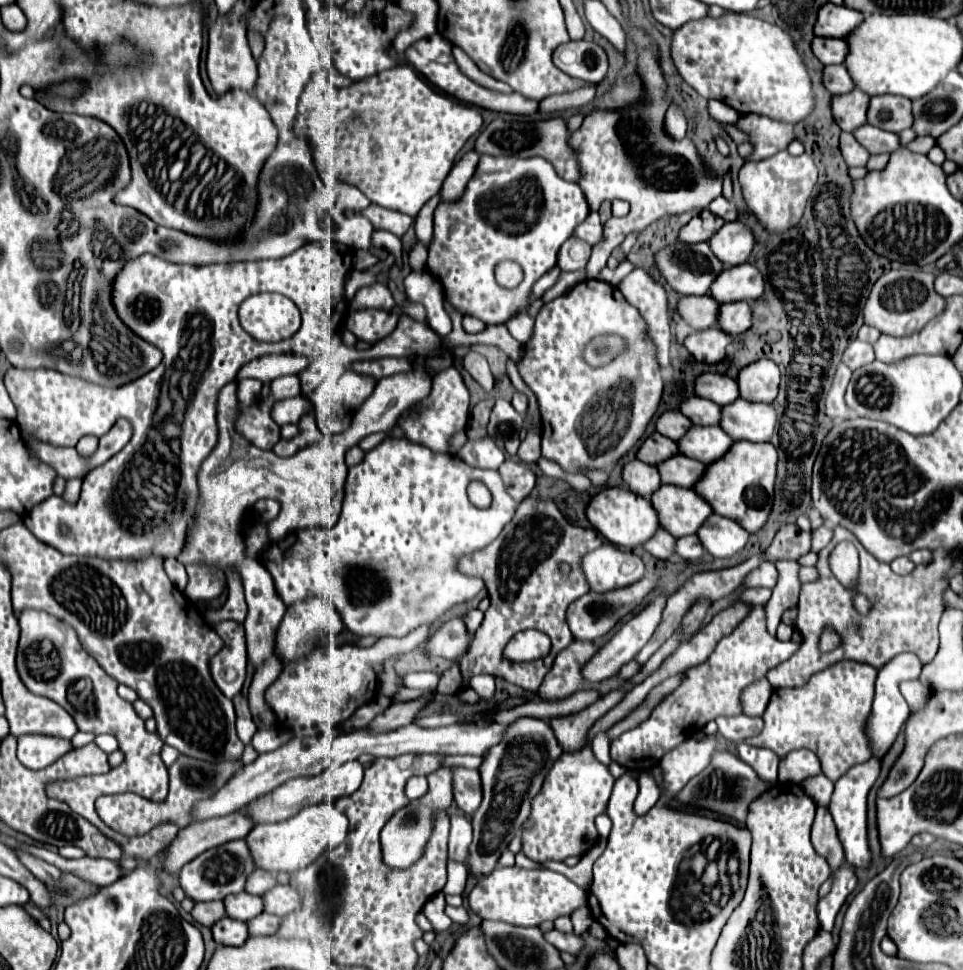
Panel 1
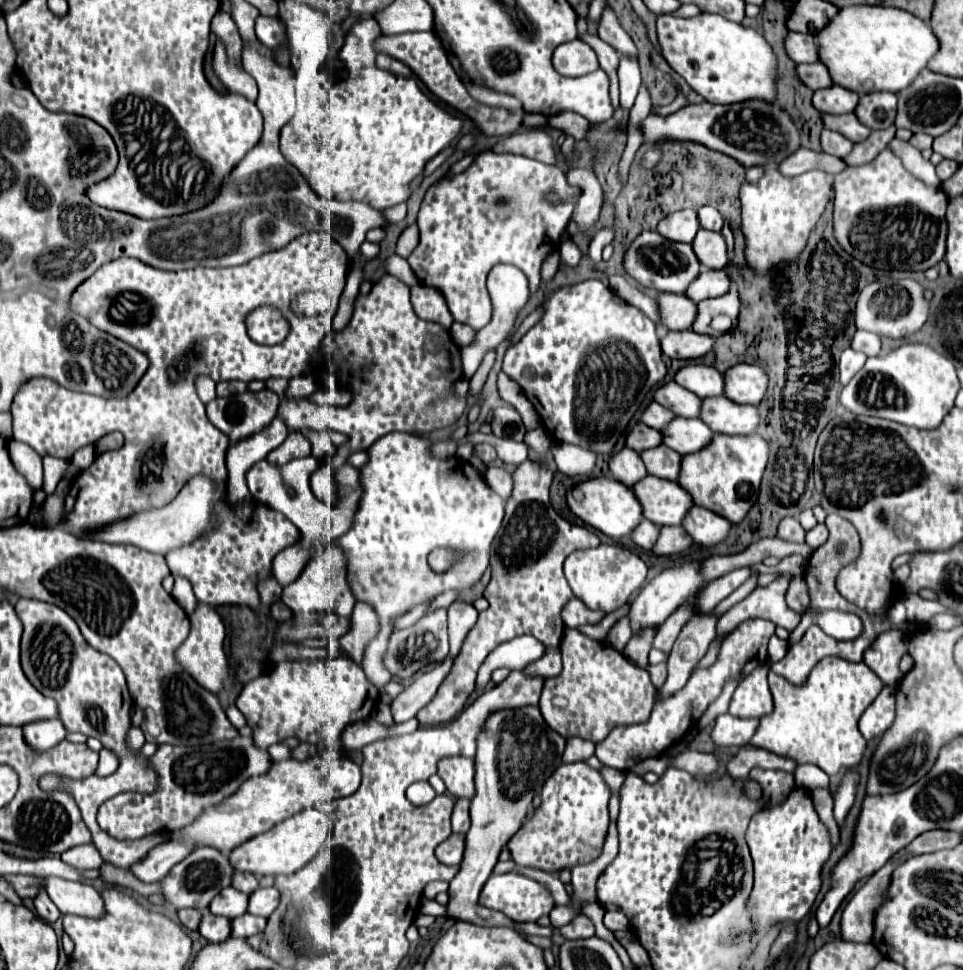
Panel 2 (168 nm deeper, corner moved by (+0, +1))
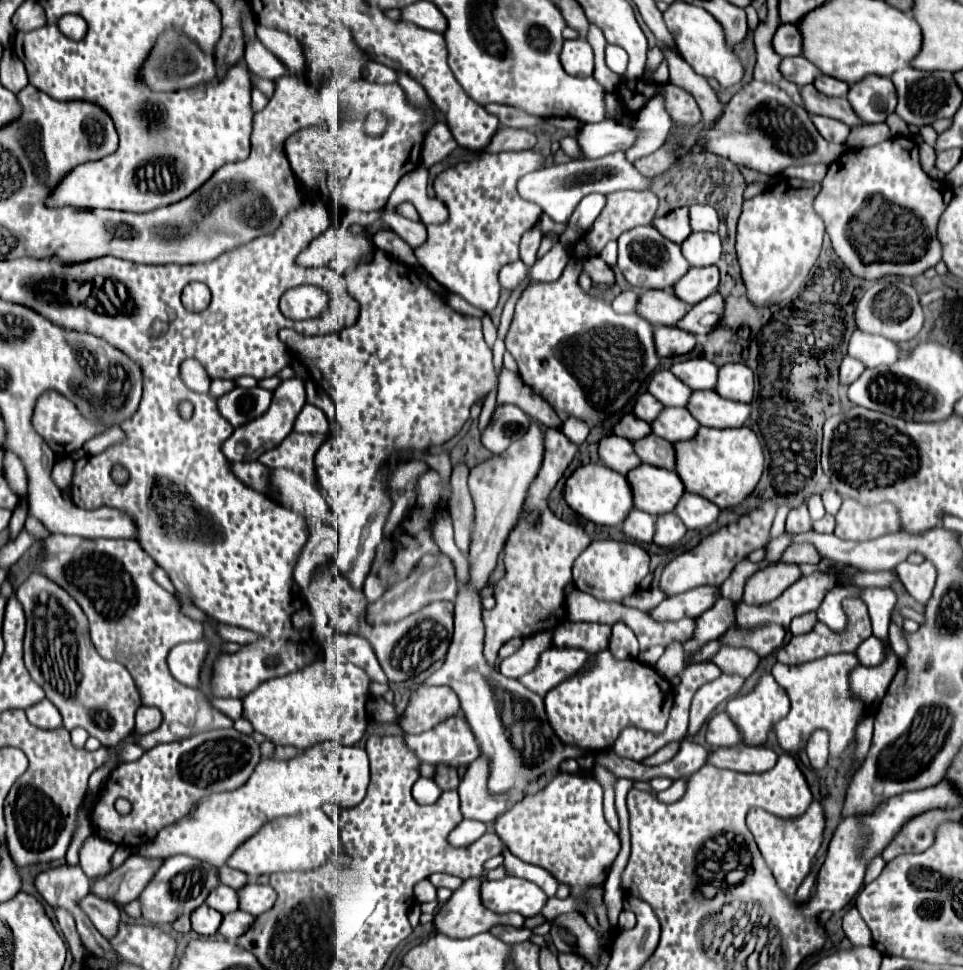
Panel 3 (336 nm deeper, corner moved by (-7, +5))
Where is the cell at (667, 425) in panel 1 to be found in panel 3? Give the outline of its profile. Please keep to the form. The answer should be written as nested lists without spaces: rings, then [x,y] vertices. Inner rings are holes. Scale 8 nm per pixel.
[[[644,392],[644,394],[640,394],[640,396],[636,398],[634,414],[636,414],[638,418],[646,420],[646,422],[652,422],[652,420],[658,416],[658,412],[660,412],[662,408],[664,408],[664,406],[662,406],[662,404],[652,396],[652,394]]]

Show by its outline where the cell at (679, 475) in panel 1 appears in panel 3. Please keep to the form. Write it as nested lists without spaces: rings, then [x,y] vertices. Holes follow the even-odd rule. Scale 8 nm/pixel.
[[[648,434],[644,440],[634,440],[632,446],[636,448],[636,454],[640,456],[642,462],[664,468],[664,470],[676,468],[674,446],[668,444],[668,440],[660,440],[658,436]]]

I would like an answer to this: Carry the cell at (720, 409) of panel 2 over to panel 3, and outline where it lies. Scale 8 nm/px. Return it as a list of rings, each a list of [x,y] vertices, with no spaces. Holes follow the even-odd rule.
[[[714,390],[694,392],[686,410],[700,422],[700,426],[710,428],[738,428],[744,426],[750,416],[748,404],[720,398]]]

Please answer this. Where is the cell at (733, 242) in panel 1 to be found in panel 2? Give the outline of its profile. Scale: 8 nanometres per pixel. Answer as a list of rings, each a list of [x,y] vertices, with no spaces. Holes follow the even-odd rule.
[[[701,230],[697,232],[693,240],[693,250],[697,252],[699,262],[705,268],[715,268],[721,270],[729,264],[729,252],[727,252],[727,242],[721,232],[709,232]]]

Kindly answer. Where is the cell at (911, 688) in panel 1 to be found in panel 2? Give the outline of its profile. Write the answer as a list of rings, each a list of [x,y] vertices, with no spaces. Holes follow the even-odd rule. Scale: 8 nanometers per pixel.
[[[885,632],[873,648],[865,652],[865,664],[883,680],[885,686],[895,688],[901,682],[901,676],[905,676],[899,668],[901,658],[907,654],[909,638],[901,636],[901,632]]]

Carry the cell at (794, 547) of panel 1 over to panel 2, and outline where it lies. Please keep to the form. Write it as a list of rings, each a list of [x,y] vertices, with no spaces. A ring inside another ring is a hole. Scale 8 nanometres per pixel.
[[[783,518],[777,530],[777,536],[785,542],[797,542],[797,544],[805,542],[805,530],[795,518]]]

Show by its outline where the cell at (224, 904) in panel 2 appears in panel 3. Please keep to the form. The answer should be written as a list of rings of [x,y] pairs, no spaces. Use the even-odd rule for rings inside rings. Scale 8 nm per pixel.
[[[216,886],[210,894],[208,894],[208,900],[206,904],[214,910],[218,910],[220,914],[228,914],[228,912],[234,912],[238,910],[238,894],[236,890],[228,888],[228,886]]]

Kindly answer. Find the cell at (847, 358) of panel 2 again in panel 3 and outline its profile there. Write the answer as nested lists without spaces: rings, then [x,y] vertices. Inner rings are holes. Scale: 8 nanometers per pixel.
[[[846,356],[842,360],[842,366],[840,366],[840,384],[850,386],[862,372],[864,372],[864,364],[860,360],[856,360],[856,358]]]

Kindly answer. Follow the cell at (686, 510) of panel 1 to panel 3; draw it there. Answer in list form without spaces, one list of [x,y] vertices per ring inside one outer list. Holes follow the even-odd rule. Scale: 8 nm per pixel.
[[[644,462],[640,468],[628,472],[626,478],[632,488],[636,508],[654,516],[672,512],[684,492],[684,484],[676,472],[652,468]]]

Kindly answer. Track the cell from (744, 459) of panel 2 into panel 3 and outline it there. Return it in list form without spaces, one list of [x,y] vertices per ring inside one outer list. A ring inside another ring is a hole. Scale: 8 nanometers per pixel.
[[[700,426],[700,432],[696,432],[696,440],[684,440],[684,444],[676,444],[676,474],[684,482],[684,488],[708,498],[718,508],[740,504],[756,488],[762,476],[762,468],[762,446],[756,434],[746,426],[732,430]]]

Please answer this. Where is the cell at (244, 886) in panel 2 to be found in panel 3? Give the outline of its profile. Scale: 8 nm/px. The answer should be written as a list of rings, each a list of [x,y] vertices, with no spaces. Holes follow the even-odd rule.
[[[226,864],[220,866],[218,872],[220,872],[220,884],[226,884],[226,886],[230,886],[230,888],[234,888],[234,890],[242,888],[242,886],[248,882],[248,876],[246,876],[244,872],[232,870],[232,868],[226,866]]]

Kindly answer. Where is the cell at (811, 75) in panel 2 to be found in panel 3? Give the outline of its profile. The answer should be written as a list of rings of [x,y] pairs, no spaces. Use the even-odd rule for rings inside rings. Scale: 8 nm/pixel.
[[[794,56],[794,58],[782,58],[780,62],[780,72],[786,80],[798,84],[798,86],[804,86],[804,84],[812,84],[812,80],[816,76],[820,76],[820,70],[808,62],[806,58],[802,56]]]

